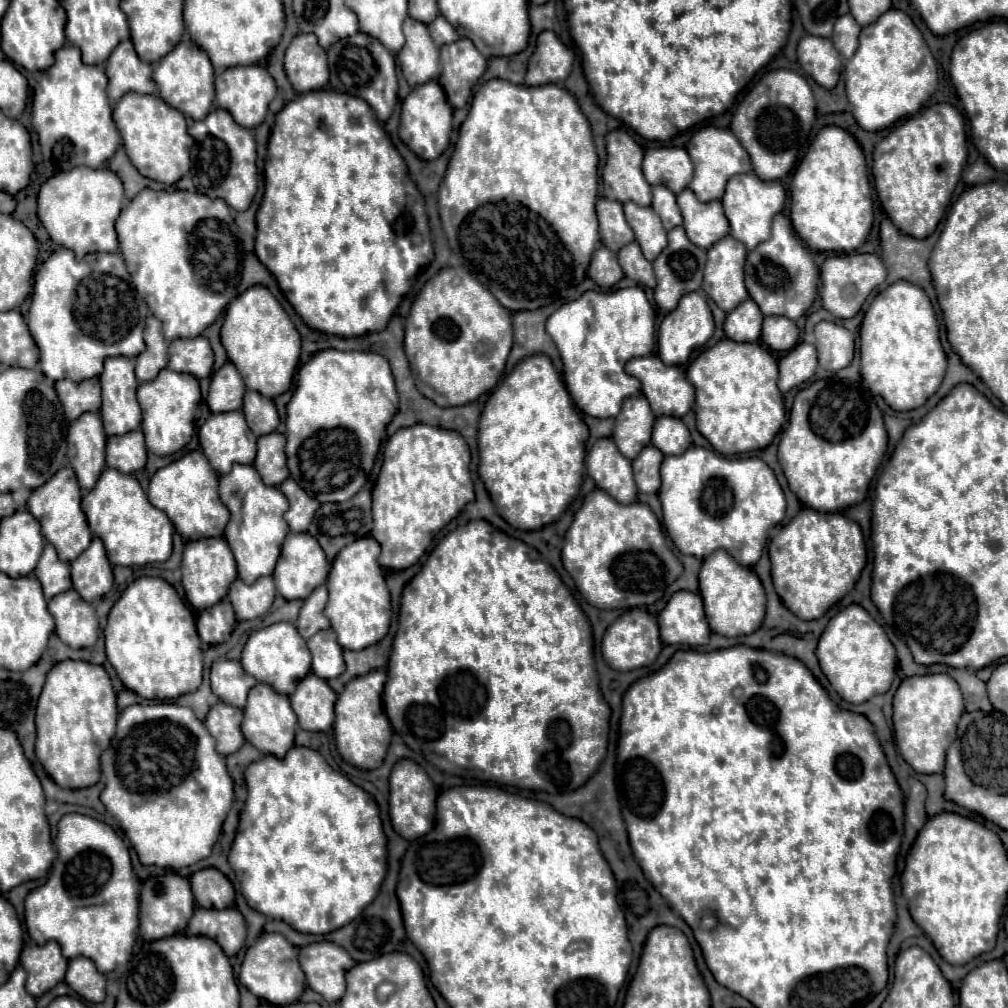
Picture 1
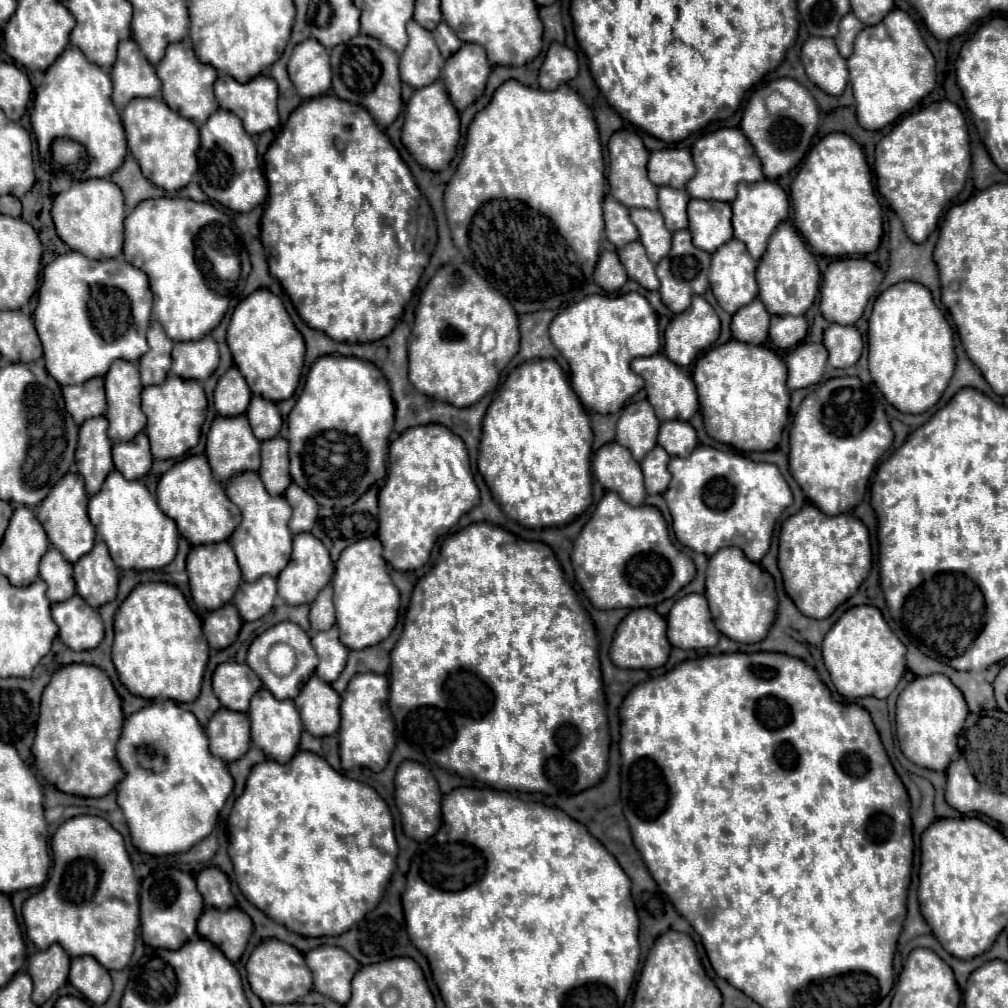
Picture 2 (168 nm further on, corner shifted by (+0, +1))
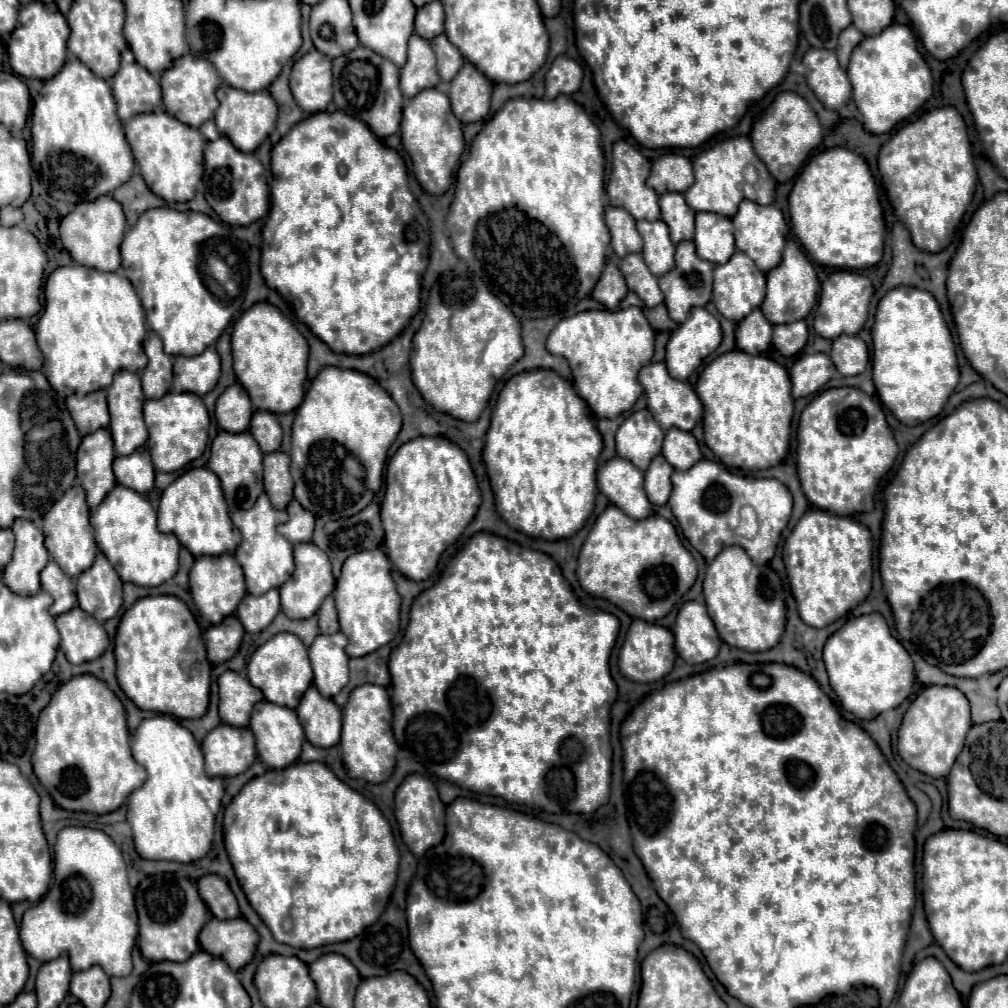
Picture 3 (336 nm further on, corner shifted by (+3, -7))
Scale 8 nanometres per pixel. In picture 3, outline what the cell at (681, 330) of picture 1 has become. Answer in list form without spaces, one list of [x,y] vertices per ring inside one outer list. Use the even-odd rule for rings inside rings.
[[[694,307],[688,315],[688,319],[678,325],[672,335],[670,335],[670,341],[666,345],[666,367],[668,367],[668,373],[674,377],[674,379],[688,379],[690,373],[694,369],[700,367],[700,363],[720,345],[722,341],[722,331],[720,331],[720,323],[718,319],[708,313],[704,307]]]

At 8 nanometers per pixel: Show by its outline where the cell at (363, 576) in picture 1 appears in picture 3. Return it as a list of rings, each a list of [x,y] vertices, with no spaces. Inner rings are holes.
[[[376,547],[350,555],[342,565],[332,595],[336,601],[340,631],[348,637],[346,653],[350,657],[368,655],[396,637],[400,629],[400,595],[390,577],[390,561],[382,549]]]

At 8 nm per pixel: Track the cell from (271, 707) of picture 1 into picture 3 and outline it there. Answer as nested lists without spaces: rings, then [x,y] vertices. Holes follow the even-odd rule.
[[[260,701],[260,703],[256,703],[256,707],[252,711],[250,731],[254,733],[254,739],[256,739],[258,757],[270,769],[284,769],[284,767],[292,765],[294,761],[298,761],[300,749],[304,743],[304,729],[302,729],[294,709],[280,707],[280,705],[268,703],[268,701]]]

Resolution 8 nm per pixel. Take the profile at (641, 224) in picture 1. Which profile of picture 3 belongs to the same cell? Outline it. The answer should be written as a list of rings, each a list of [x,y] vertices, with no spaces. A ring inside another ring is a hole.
[[[638,221],[636,229],[644,241],[642,255],[652,275],[660,277],[664,275],[664,271],[670,271],[674,263],[674,243],[670,241],[668,227],[664,227],[664,221]]]

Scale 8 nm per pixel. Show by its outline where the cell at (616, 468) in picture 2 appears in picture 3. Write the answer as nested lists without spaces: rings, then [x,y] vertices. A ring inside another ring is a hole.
[[[612,457],[598,469],[598,489],[610,503],[620,507],[626,515],[634,519],[644,519],[652,513],[644,491],[644,475],[638,467],[628,463],[628,459]]]

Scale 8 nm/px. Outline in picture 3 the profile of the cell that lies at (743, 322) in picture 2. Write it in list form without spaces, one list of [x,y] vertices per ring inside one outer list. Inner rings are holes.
[[[754,309],[736,327],[736,347],[750,355],[762,355],[770,347],[772,325],[764,319],[760,309]]]

